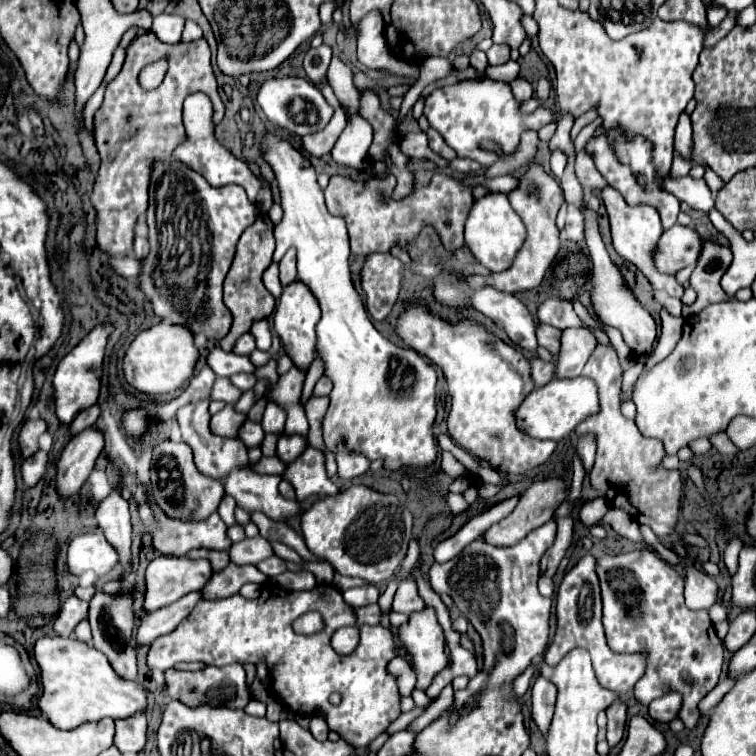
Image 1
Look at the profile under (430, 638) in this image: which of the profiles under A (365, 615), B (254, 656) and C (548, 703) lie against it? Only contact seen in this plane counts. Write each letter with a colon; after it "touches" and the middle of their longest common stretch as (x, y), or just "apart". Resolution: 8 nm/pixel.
A: apart
B: touches (397, 640)
C: apart

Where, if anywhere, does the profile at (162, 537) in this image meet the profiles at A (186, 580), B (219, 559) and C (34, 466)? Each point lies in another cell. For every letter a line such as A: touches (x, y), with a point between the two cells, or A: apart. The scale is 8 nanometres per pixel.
A: touches (171, 555)
B: touches (213, 547)
C: apart

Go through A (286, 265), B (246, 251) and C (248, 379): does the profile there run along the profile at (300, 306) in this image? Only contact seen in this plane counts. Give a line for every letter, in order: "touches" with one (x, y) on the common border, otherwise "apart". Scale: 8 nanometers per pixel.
A: touches (290, 282)
B: touches (274, 307)
C: apart

